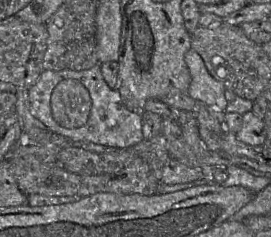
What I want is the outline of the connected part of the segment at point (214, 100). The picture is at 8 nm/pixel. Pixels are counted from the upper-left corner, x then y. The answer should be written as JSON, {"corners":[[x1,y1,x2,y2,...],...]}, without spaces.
{"corners":[[191,48,185,54,185,62,191,76,188,95,198,103,225,111,227,107,226,87,209,73,200,54]]}

